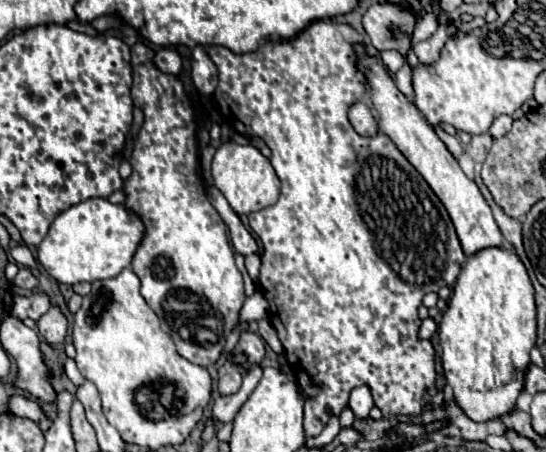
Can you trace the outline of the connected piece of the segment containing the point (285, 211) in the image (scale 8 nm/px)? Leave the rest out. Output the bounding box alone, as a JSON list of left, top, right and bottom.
[208,18,466,436]

